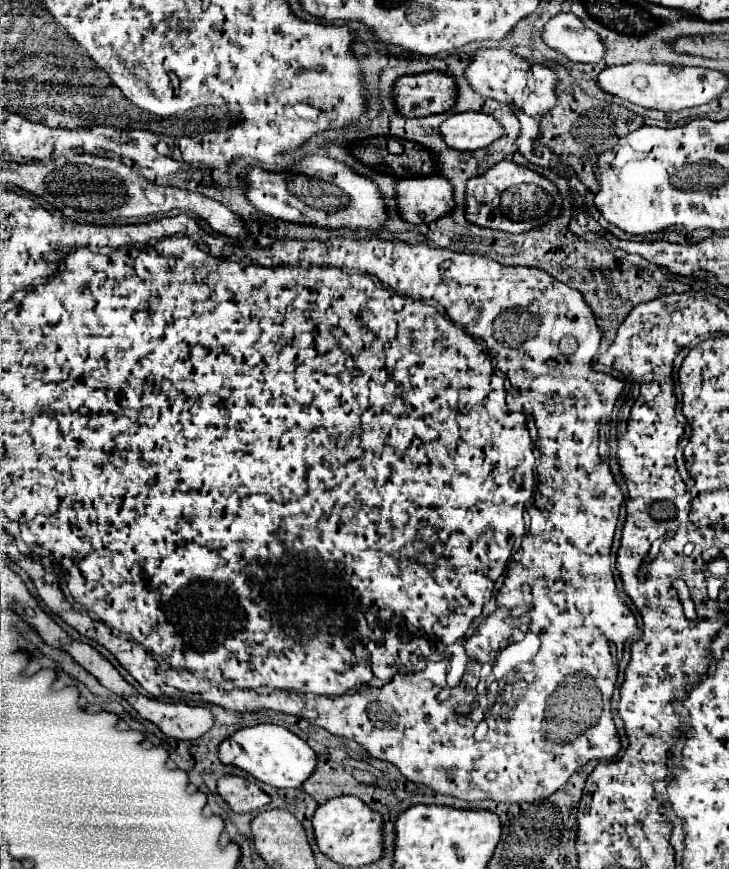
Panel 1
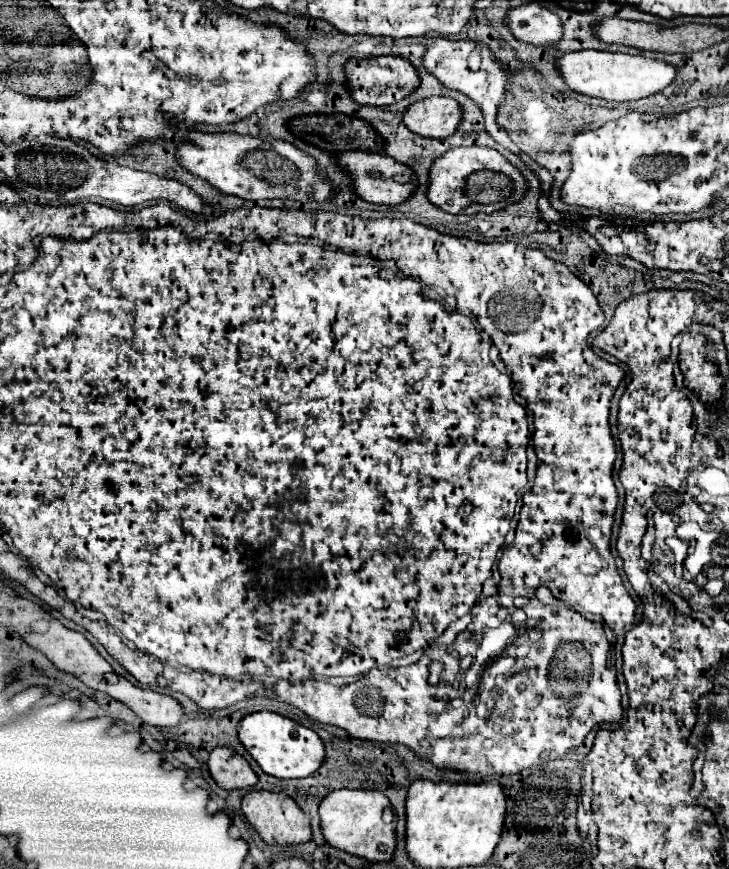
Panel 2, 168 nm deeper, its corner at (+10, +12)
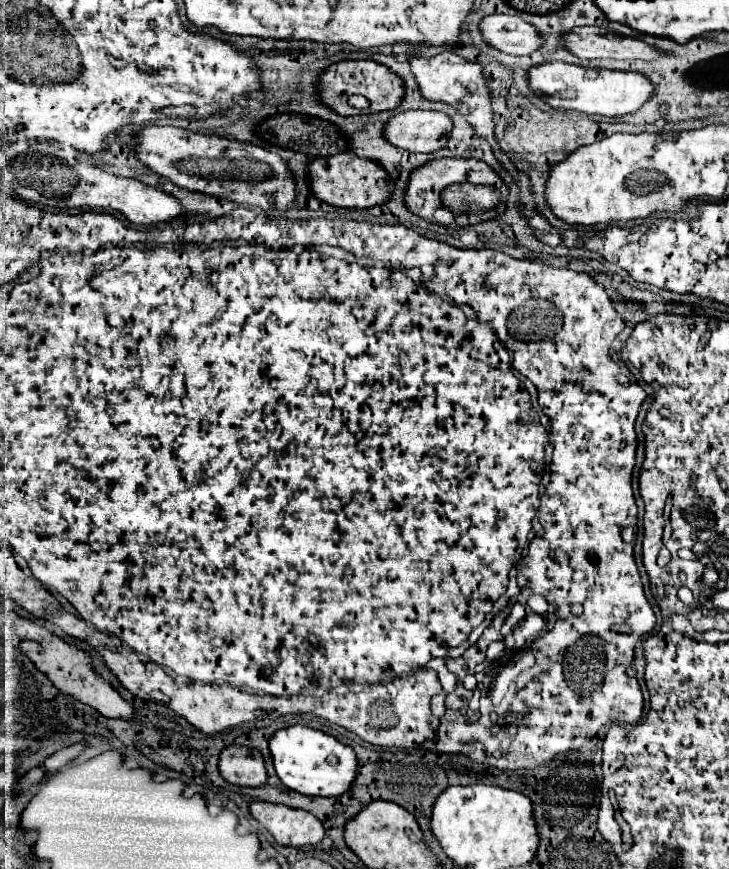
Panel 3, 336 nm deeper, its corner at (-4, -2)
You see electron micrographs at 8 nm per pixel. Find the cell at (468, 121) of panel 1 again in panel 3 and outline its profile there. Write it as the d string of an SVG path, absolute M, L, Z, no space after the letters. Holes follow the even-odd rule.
M408 110L386 124L386 140L410 152L436 152L446 144L454 124L442 112Z

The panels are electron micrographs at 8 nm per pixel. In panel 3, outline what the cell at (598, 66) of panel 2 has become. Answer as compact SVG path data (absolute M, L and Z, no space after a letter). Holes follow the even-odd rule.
M544 62L530 70L530 88L536 94L542 94L544 102L554 108L578 110L584 114L602 114L602 116L626 116L646 104L654 96L654 84L634 70L608 70L608 68L584 68L566 62Z

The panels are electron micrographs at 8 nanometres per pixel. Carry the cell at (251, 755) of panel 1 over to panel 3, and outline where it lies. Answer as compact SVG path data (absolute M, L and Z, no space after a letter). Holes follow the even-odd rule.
M308 726L280 728L268 742L274 768L282 784L306 796L340 796L356 776L356 754L336 738Z

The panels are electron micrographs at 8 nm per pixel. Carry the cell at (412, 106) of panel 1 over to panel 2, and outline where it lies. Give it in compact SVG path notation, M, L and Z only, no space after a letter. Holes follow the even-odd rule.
M374 56L374 58L350 58L344 66L346 72L346 86L350 92L350 98L358 104L368 104L368 106L388 106L400 102L404 96L416 90L418 76L412 64L404 58L396 56Z

